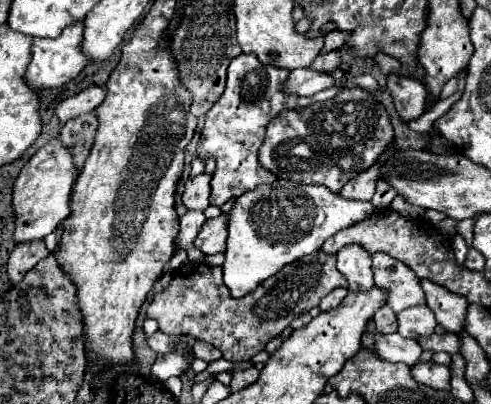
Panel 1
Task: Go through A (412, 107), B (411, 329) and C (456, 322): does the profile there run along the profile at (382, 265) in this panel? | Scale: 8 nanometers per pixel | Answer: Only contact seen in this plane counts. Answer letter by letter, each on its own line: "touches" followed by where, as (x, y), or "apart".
A: apart
B: touches (411, 306)
C: touches (423, 292)

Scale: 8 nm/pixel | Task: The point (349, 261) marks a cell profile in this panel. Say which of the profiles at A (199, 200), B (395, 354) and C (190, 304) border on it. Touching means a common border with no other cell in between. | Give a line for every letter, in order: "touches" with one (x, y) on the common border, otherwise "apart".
A: apart
B: apart
C: touches (341, 272)

